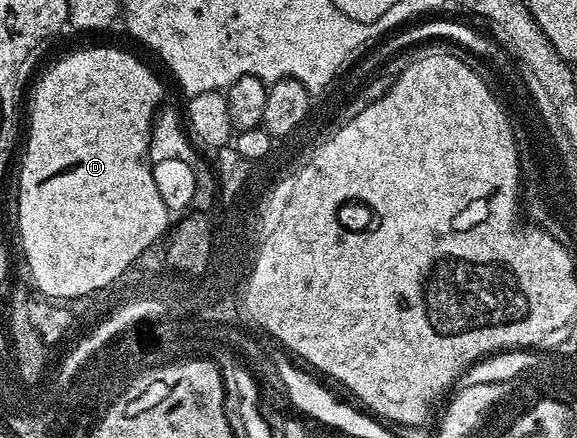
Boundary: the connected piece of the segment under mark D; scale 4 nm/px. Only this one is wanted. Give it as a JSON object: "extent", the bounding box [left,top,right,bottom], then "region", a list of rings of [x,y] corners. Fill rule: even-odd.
{"extent":[17,47,171,295],"region":[[[89,47],[61,59],[41,80],[33,91],[33,112],[29,115],[29,140],[25,143],[25,156],[21,159],[21,180],[17,183],[17,227],[21,230],[21,247],[33,274],[32,286],[42,288],[51,295],[71,295],[98,287],[104,292],[124,270],[128,269],[151,244],[166,234],[171,223],[171,213],[159,197],[155,185],[153,164],[150,158],[150,140],[154,135],[155,116],[162,106],[161,83],[149,67],[144,67],[133,55],[117,47]]]}

